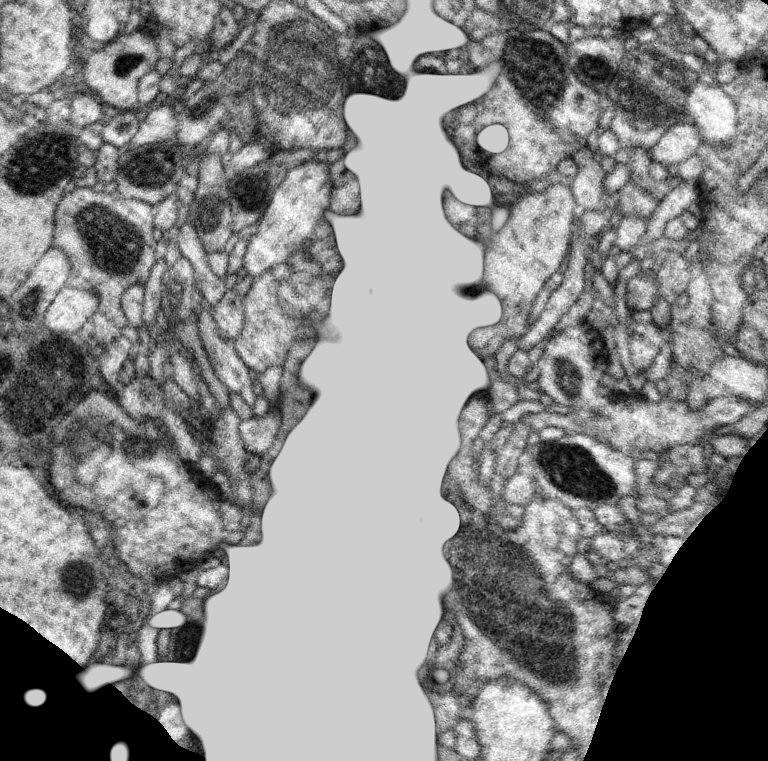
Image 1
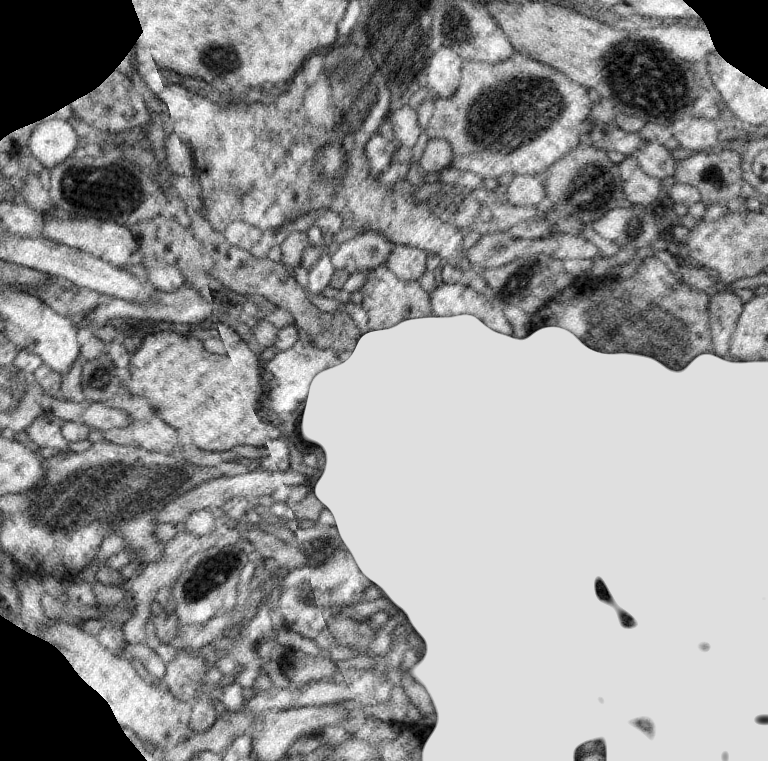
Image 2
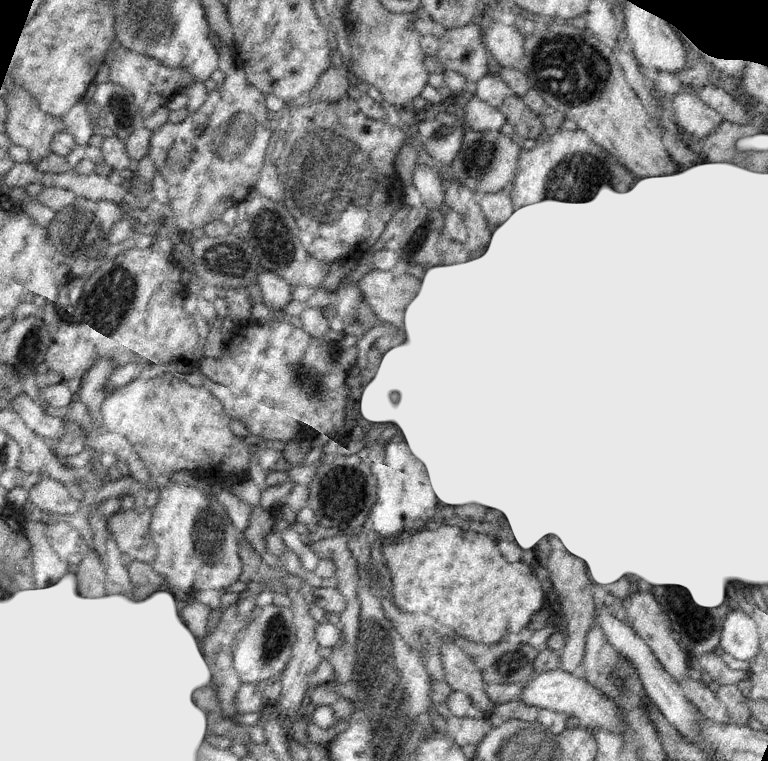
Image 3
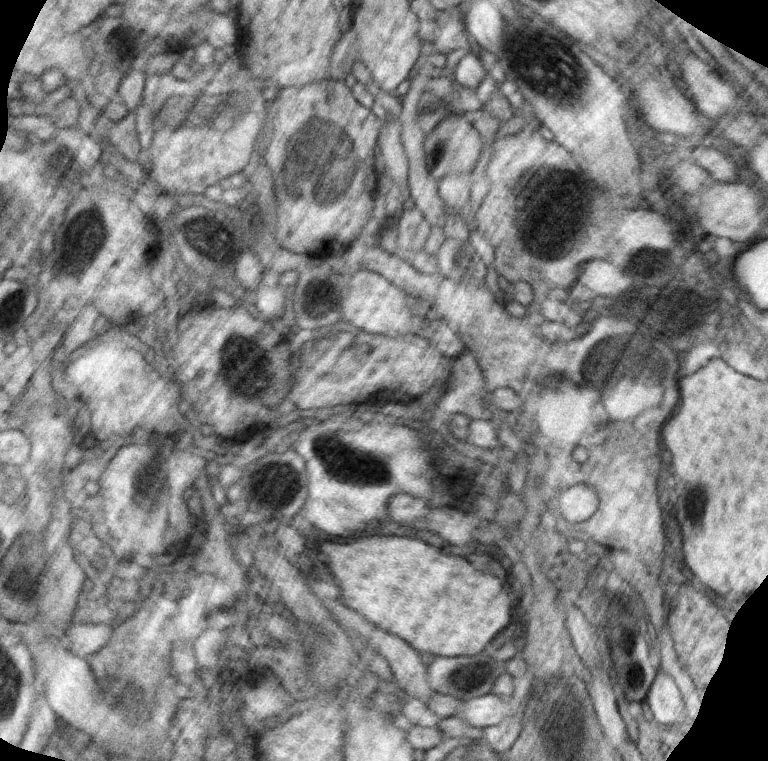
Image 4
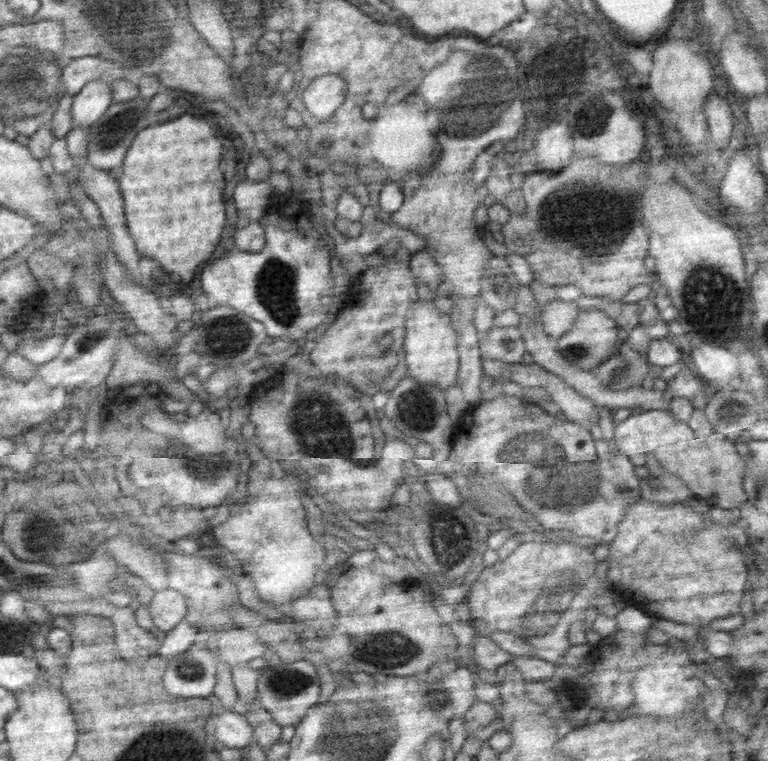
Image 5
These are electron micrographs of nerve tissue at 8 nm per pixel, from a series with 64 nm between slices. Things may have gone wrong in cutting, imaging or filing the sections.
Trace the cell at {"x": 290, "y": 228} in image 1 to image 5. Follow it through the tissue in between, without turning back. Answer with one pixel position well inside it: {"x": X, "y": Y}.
{"x": 431, "y": 345}

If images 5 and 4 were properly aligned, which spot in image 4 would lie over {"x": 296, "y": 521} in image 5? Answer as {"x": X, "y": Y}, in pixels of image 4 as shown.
{"x": 146, "y": 376}

